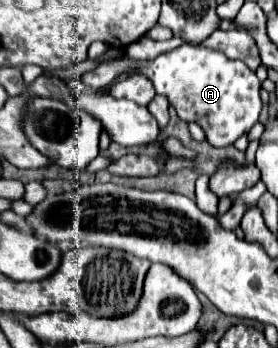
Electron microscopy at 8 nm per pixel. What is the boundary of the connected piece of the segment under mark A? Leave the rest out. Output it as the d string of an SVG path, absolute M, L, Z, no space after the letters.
M184 44L156 56L154 60L112 60L98 64L92 72L84 74L84 78L88 86L110 86L118 76L134 72L146 76L154 84L156 94L168 98L180 120L198 124L206 132L206 140L216 148L234 144L260 118L262 84L256 78L256 72L252 72L244 62L230 60L224 54L204 46Z

